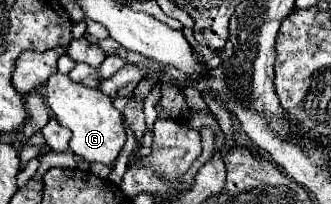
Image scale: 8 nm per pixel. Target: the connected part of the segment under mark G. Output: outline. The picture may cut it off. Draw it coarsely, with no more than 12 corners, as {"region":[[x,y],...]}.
{"region":[[60,72],[46,104],[72,132],[72,152],[114,164],[122,114],[98,88]]}

